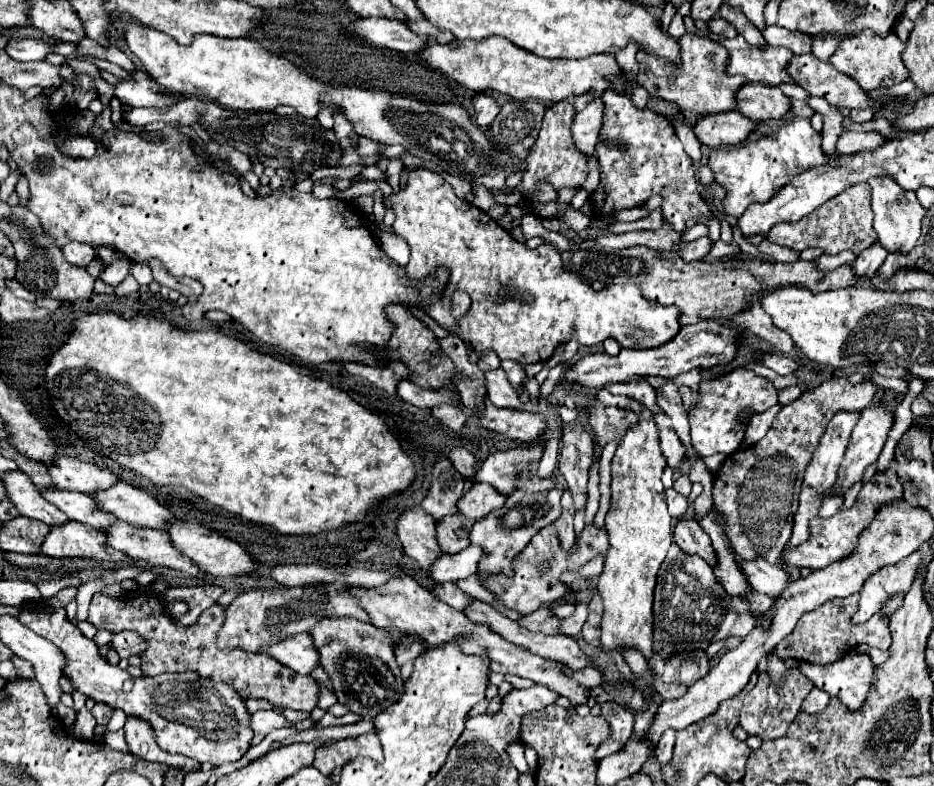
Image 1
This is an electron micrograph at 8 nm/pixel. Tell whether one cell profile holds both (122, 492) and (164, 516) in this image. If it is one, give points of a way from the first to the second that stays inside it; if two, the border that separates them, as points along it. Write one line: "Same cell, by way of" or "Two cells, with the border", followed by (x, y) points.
Same cell, by way of (143, 507)

